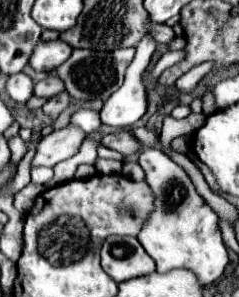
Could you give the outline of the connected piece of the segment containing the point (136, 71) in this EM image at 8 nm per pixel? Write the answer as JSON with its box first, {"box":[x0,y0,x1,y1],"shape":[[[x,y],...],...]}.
{"box":[100,37,156,129],"shape":[[[144,37],[136,47],[136,57],[126,71],[124,85],[110,95],[100,111],[104,125],[128,129],[146,113],[146,89],[142,83],[142,73],[152,59],[156,43],[152,37]]]}

